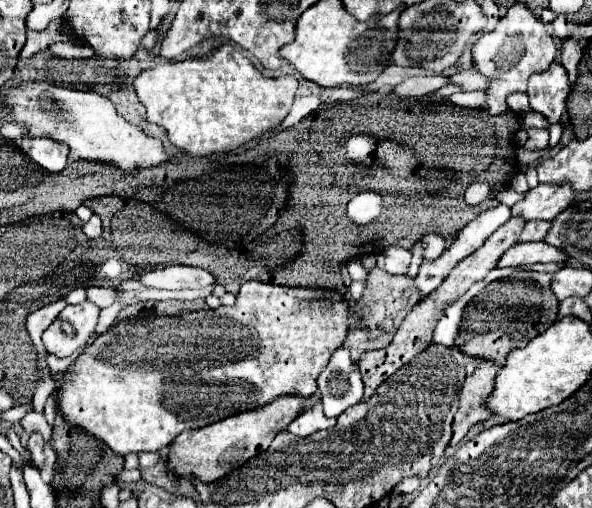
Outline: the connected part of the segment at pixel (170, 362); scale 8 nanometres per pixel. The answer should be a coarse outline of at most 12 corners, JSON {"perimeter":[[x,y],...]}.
{"perimeter":[[334,290],[114,324],[56,410],[116,454],[308,398]]}

